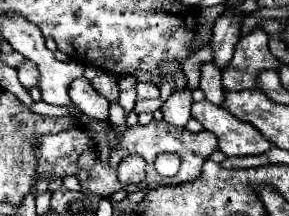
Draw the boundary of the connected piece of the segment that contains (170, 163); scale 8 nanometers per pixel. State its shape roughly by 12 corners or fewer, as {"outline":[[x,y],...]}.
{"outline":[[164,152],[156,158],[162,176],[174,176],[180,168],[180,156]]}

